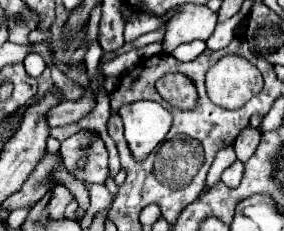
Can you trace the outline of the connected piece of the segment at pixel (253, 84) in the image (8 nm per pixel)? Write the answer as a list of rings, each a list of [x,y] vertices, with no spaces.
[[[223,56],[207,72],[207,94],[209,98],[227,110],[241,108],[247,100],[261,92],[261,72],[241,56]]]

